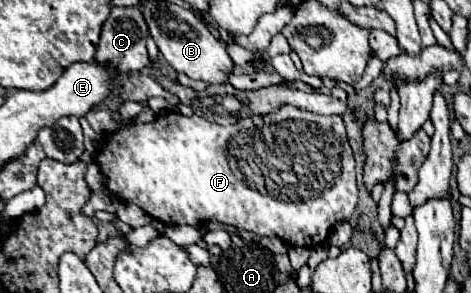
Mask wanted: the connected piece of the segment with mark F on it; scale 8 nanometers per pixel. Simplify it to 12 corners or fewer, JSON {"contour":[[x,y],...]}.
{"contour":[[169,112],[105,138],[163,224],[315,248],[357,204],[341,116]]}

